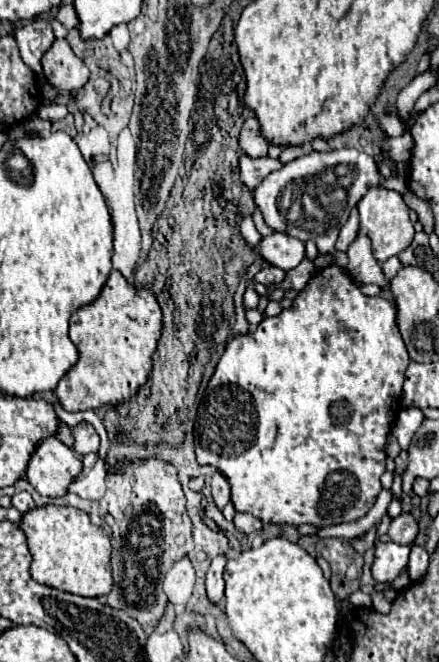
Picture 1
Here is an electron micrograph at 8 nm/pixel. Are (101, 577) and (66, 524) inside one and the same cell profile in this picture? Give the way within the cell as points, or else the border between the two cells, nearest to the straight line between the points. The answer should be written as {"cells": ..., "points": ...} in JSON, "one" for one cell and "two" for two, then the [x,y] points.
{"cells":"one","points":[[85,550]]}

